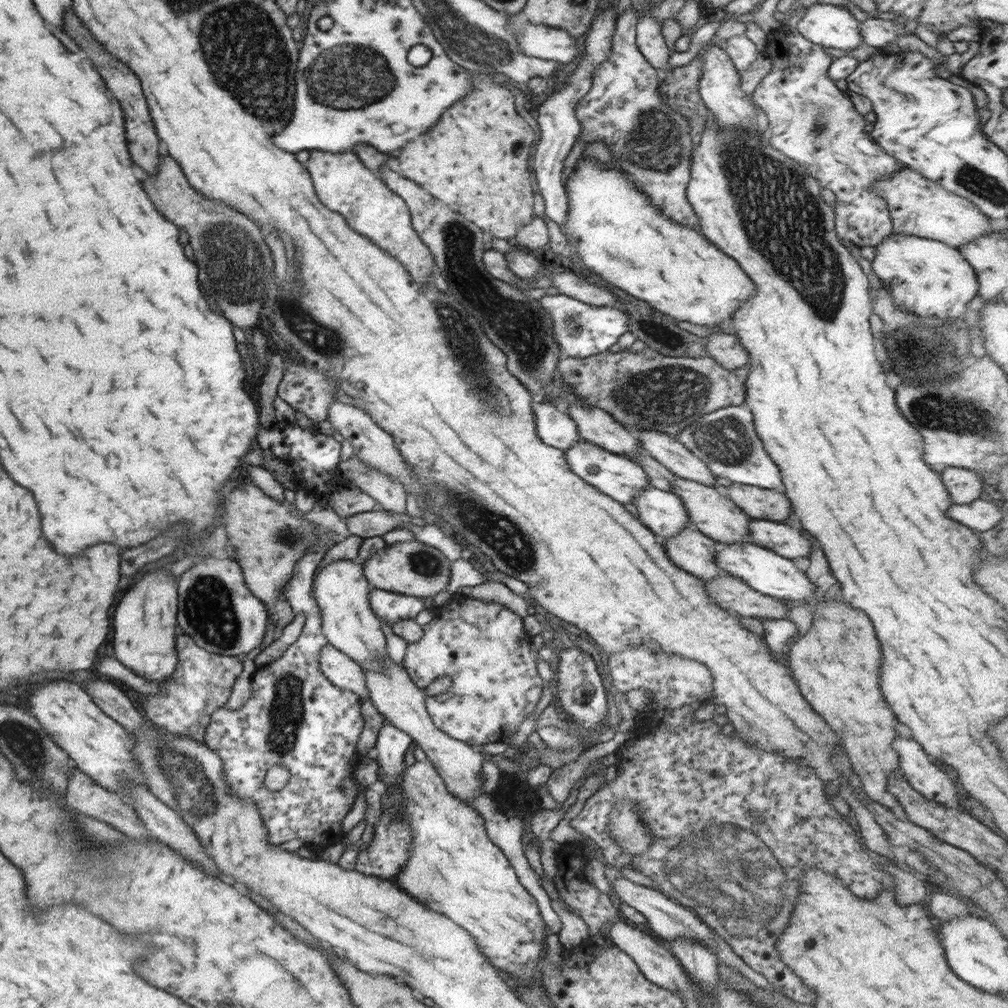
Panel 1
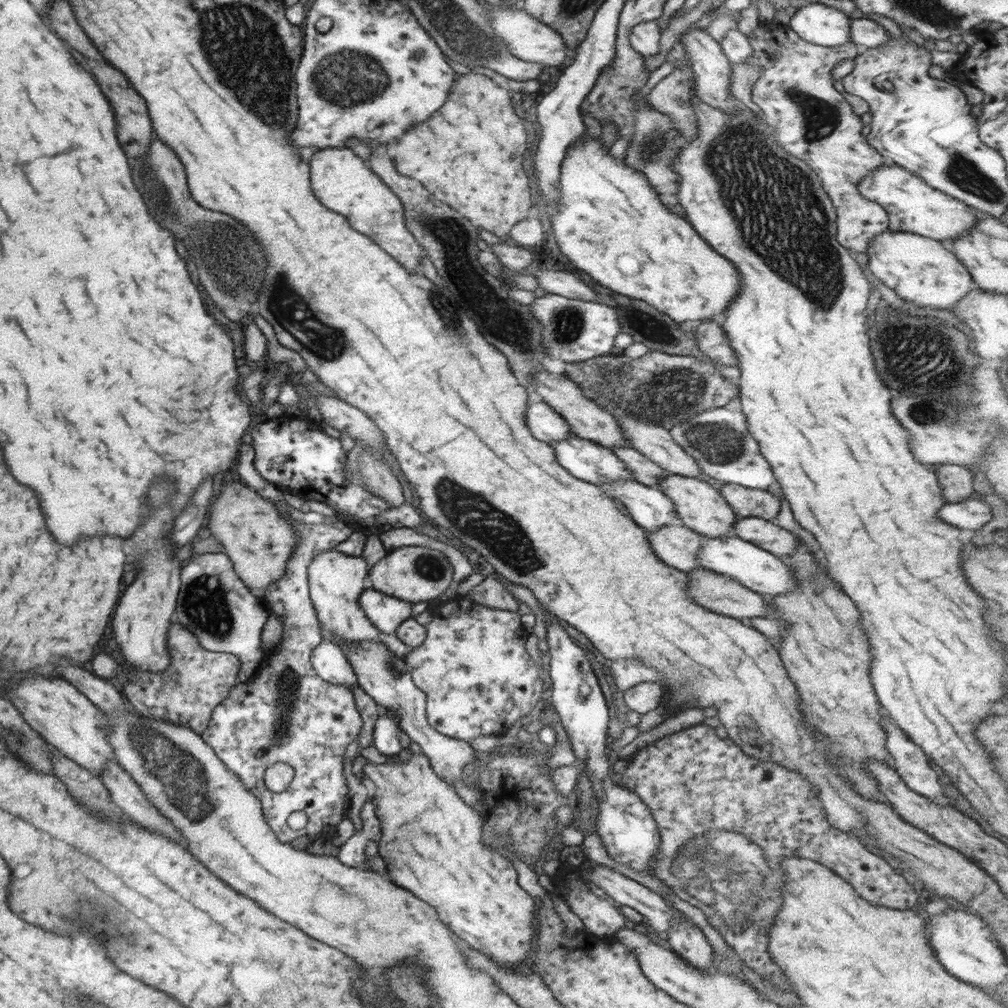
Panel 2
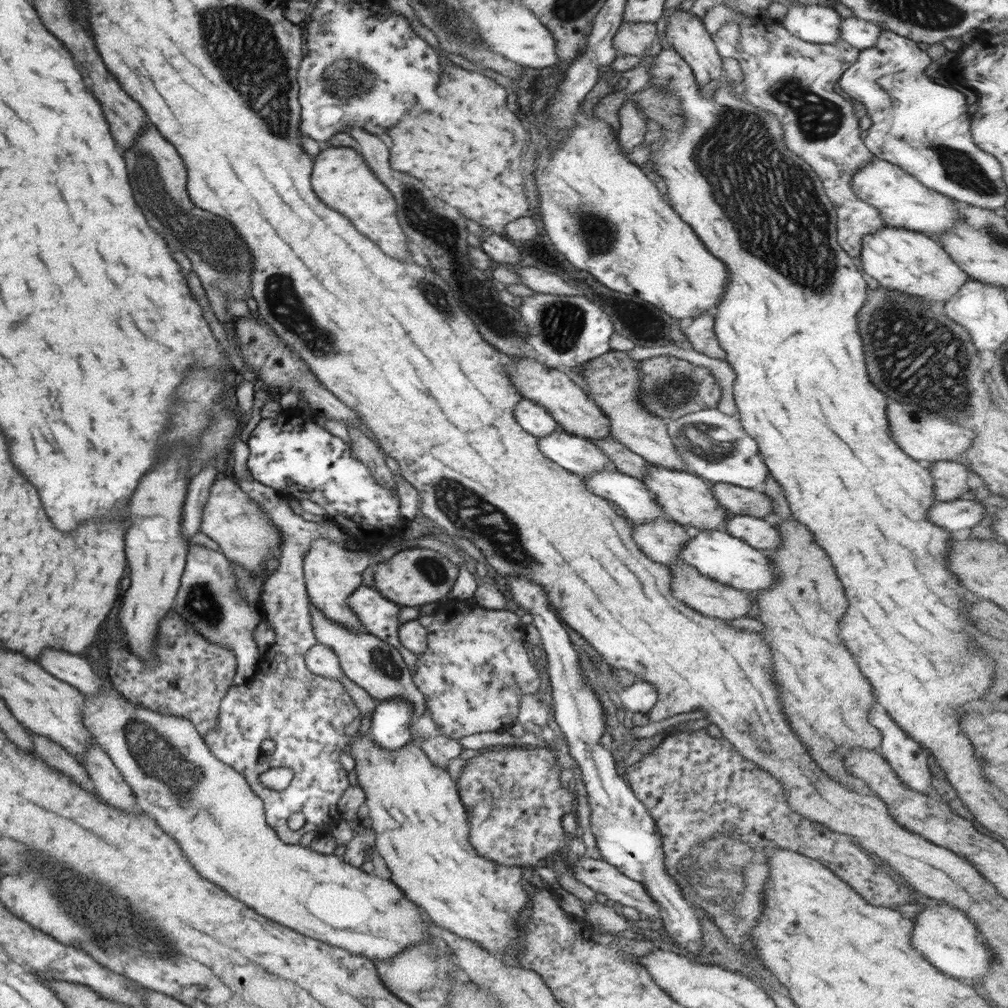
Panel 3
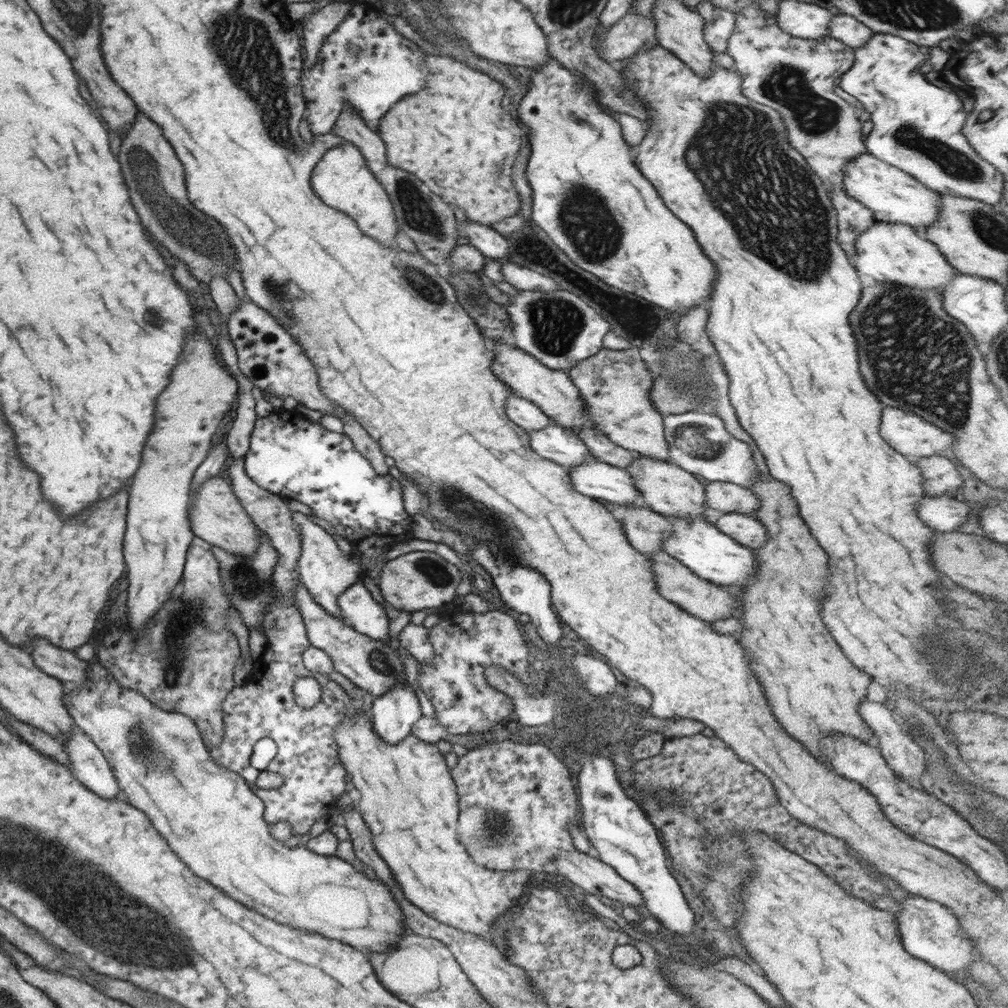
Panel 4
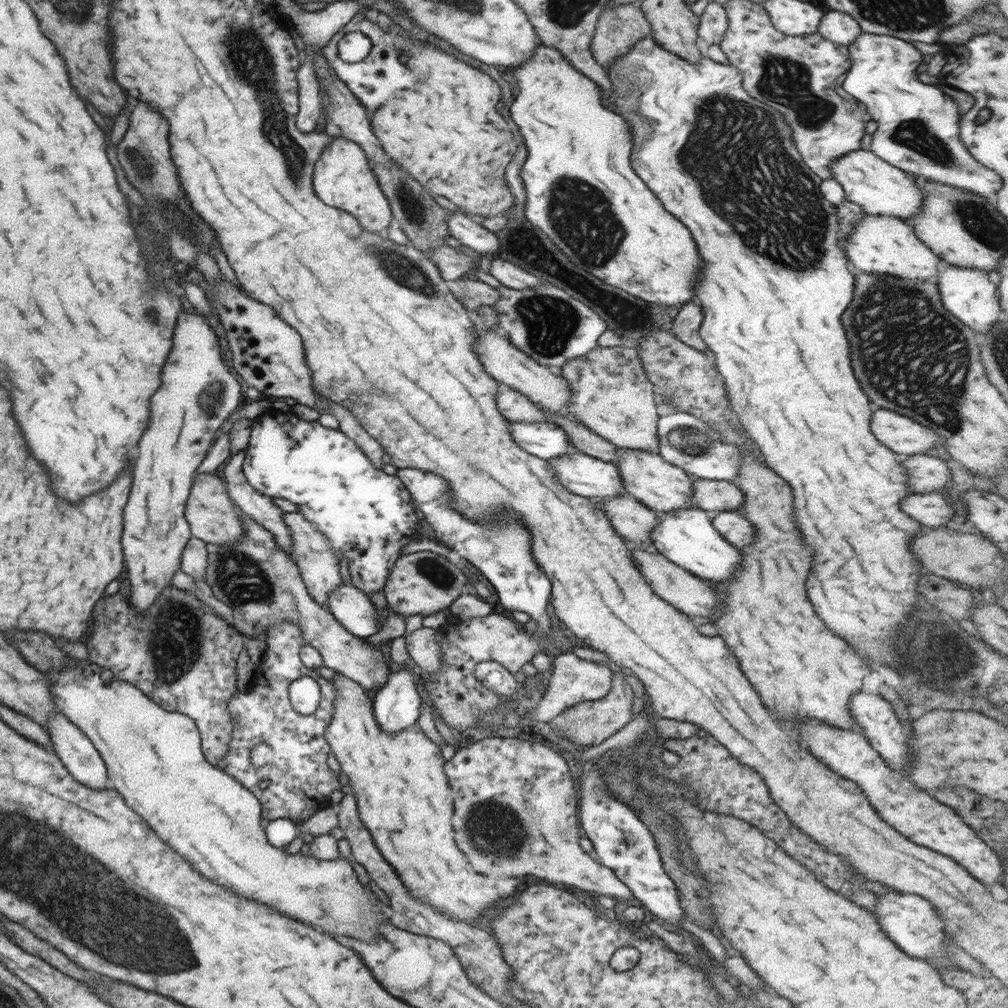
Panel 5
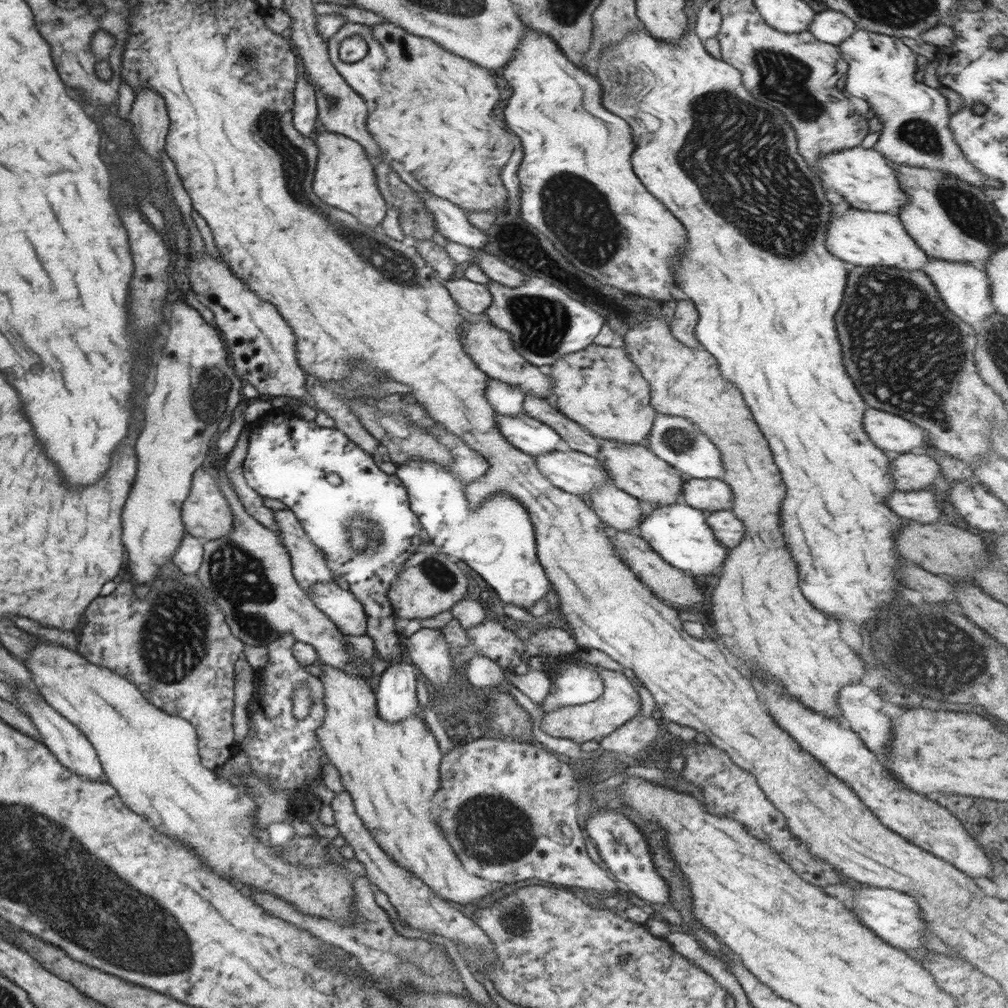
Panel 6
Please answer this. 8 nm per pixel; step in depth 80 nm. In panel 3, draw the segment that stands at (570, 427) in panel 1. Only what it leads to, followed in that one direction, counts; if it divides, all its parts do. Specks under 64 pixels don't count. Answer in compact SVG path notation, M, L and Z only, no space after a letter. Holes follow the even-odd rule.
M522 398L518 404L515 404L513 415L515 421L536 438L546 436L554 430L562 429L543 406L528 399Z

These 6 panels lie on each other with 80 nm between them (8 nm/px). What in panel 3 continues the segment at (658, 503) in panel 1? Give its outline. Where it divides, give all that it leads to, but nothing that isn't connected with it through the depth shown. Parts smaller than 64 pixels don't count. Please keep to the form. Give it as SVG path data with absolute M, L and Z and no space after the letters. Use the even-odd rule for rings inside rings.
M602 469L582 479L585 482L585 487L590 492L622 508L625 512L624 516L633 524L644 524L655 518L664 516L661 506L659 506L655 499L654 493L646 488L642 480L634 478L629 474L624 474L618 470Z

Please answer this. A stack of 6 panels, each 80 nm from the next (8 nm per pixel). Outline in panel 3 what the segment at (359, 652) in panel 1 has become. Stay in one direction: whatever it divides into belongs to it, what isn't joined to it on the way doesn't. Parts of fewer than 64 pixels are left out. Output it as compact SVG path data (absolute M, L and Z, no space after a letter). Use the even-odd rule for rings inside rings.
M318 537L311 540L308 556L304 558L304 579L310 602L314 608L324 614L324 618L333 620L341 624L344 628L356 631L357 633L369 633L363 624L359 622L358 617L352 613L348 607L347 600L349 596L362 585L362 574L376 559L376 563L382 563L392 558L394 554L404 551L413 550L412 545L408 543L398 543L395 545L384 544L381 550L376 554L370 554L366 550L349 551L343 544Z

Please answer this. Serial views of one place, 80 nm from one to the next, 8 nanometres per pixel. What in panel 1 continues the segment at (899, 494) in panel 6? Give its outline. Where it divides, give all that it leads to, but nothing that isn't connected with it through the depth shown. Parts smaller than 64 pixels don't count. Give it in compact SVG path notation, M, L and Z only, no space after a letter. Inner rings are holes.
M976 499L968 503L954 503L948 510L947 516L952 520L967 526L976 532L984 532L990 528L996 528L1002 519L1002 506L996 506L998 502Z

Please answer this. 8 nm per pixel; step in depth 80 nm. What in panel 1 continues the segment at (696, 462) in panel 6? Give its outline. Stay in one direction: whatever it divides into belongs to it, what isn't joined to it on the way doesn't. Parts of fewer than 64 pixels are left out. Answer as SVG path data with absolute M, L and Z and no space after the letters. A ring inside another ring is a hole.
M745 402L741 405L715 408L695 423L683 428L676 437L692 454L705 462L716 477L768 490L785 490L779 468L768 456L762 441L758 438L752 413Z

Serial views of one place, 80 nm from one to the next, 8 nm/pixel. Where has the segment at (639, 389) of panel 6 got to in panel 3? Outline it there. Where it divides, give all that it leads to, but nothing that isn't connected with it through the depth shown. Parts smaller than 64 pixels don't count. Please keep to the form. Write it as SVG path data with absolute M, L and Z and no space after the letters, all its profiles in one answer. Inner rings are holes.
M610 351L590 359L585 363L581 374L586 380L587 394L610 421L611 438L639 454L652 465L689 472L667 433L667 422L662 417L654 416L654 413L647 411L645 404L639 399L641 372L638 361L632 359L628 352Z

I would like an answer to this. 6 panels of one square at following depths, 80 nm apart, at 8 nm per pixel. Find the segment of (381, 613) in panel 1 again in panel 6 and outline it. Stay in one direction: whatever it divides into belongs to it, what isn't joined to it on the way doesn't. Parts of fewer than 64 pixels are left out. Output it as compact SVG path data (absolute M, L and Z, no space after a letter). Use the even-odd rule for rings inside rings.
M335 582L330 584L316 584L311 588L308 597L322 613L326 614L344 635L366 635L367 619L362 603L349 590L344 590Z

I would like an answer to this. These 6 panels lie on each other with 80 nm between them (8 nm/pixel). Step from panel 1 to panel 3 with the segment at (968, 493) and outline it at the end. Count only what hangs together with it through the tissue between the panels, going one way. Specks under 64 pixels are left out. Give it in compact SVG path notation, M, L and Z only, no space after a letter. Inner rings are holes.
M934 461L929 468L934 487L935 500L946 502L958 499L969 489L966 480L968 480L968 469L965 462L958 461Z

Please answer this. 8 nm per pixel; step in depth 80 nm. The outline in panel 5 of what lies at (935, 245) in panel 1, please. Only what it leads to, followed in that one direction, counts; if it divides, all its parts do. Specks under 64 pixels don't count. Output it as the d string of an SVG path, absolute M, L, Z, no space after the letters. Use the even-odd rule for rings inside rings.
M866 215L853 226L845 239L842 237L844 236L840 235L838 245L857 272L937 282L938 267L942 260L916 236L915 230L902 219L894 218L894 216Z

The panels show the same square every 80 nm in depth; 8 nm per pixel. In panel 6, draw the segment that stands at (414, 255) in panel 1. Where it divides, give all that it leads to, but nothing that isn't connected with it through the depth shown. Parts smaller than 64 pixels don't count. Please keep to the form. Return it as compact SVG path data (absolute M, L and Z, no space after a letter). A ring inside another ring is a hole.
M325 130L314 138L318 147L312 183L314 194L325 204L353 214L362 226L379 230L389 206L377 187L374 166L365 148L355 140Z

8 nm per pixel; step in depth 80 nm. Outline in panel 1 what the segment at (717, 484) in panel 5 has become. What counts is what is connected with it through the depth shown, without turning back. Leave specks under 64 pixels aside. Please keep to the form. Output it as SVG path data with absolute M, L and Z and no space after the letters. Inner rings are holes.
M733 483L727 488L729 499L752 519L778 523L792 513L791 502L784 491L740 483Z

